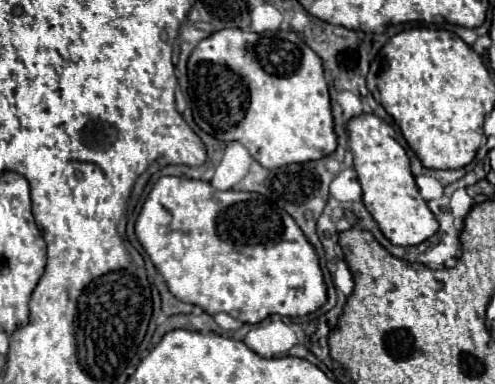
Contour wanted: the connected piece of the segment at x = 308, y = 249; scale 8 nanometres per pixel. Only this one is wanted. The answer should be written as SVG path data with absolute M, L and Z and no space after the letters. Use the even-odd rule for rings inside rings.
M161 177L141 207L135 235L163 275L169 291L179 301L199 305L209 315L225 311L243 323L261 323L269 315L303 317L327 301L327 287L315 249L303 237L293 217L259 193L217 191L207 181Z

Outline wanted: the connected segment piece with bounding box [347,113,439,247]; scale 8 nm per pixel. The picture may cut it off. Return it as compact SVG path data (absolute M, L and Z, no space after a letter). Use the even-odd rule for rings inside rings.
M373 113L351 117L347 129L349 129L349 149L353 153L353 167L363 187L363 203L377 221L381 233L393 245L403 247L419 245L425 239L429 239L435 233L435 229L439 229L439 223L415 185L415 177L409 169L409 157L395 139L397 137L395 129Z

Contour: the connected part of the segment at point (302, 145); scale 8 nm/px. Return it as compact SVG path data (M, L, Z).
M221 29L199 41L199 45L193 49L187 61L187 77L189 89L195 91L189 93L195 123L219 141L243 143L251 157L265 169L317 161L331 155L337 147L329 87L325 83L321 59L293 31L253 33L241 29Z

